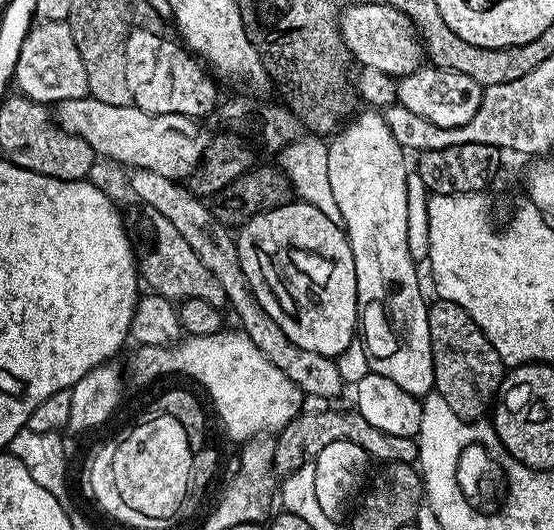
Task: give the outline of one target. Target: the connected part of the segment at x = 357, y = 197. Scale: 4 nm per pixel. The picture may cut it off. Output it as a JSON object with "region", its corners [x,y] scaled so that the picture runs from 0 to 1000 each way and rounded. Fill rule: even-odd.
{"region":[[[661,206],[655,217],[643,217],[637,219],[639,232],[626,230],[594,264],[592,342],[599,349],[599,366],[606,370],[616,426],[632,457],[643,500],[650,632],[661,649],[673,706],[715,719],[715,726],[733,742],[767,749],[783,738],[783,683],[773,628],[773,564],[762,558],[762,542],[755,536],[756,498],[736,470],[736,292],[708,255],[708,243],[700,243],[695,215]]]}

